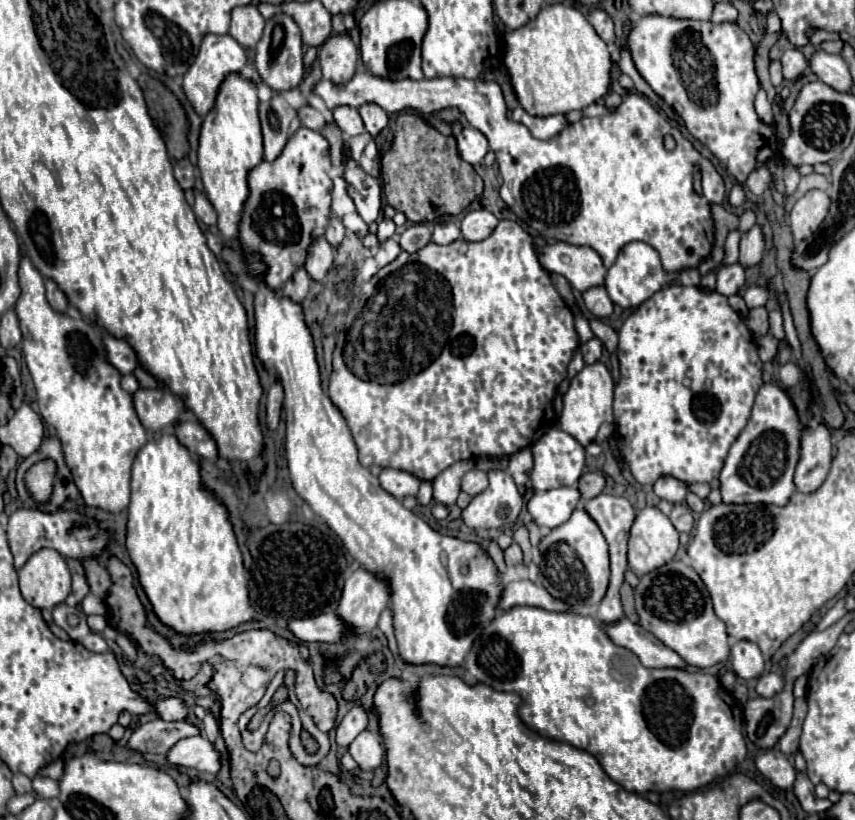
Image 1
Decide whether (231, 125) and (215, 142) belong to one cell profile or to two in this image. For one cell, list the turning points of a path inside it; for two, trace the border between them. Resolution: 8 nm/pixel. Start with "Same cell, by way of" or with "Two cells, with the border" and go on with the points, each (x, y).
Same cell, by way of (217, 137)

